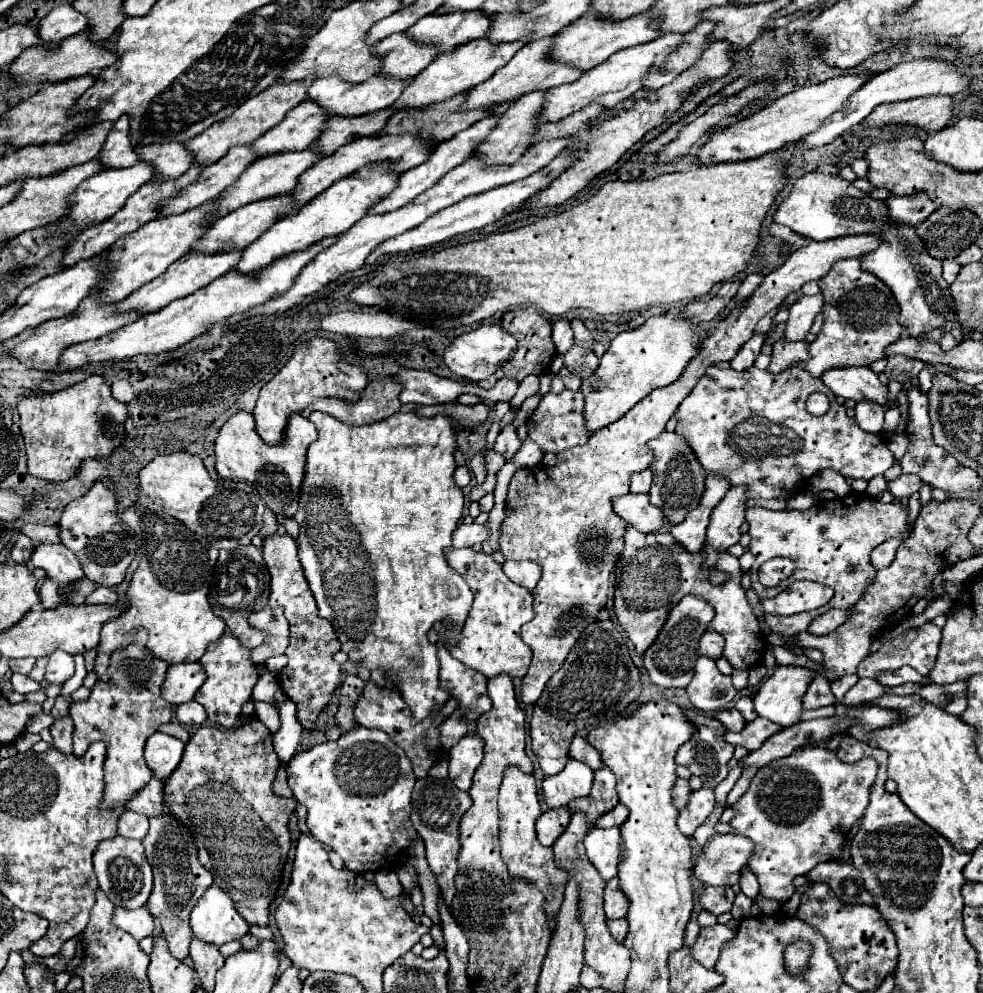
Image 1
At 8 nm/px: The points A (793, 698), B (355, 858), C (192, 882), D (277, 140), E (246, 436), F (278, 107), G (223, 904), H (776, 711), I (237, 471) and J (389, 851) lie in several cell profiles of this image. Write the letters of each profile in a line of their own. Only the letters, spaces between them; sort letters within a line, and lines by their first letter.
A H
B J
C
D
E I
F
G

